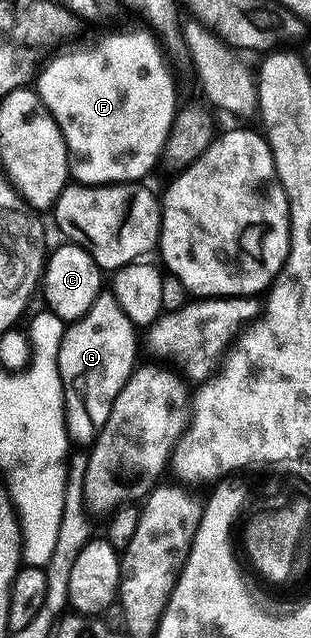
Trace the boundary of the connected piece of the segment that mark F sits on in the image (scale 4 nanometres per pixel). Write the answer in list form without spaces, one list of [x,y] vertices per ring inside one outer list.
[[[149,30],[144,31],[118,31],[115,35],[106,35],[99,43],[94,43],[91,47],[78,47],[75,51],[66,51],[63,55],[58,55],[55,59],[50,59],[46,63],[46,68],[39,70],[36,75],[36,90],[38,96],[42,98],[42,104],[50,110],[50,116],[56,121],[60,133],[66,142],[66,150],[70,156],[70,170],[73,178],[80,183],[91,185],[101,185],[103,183],[133,183],[145,180],[145,175],[160,163],[162,151],[165,149],[169,139],[170,130],[173,128],[174,115],[180,108],[178,101],[178,87],[174,84],[174,75],[166,68],[168,62],[164,54],[163,46]]]

